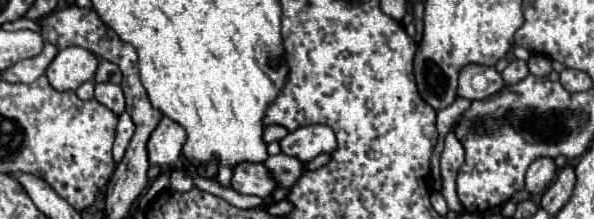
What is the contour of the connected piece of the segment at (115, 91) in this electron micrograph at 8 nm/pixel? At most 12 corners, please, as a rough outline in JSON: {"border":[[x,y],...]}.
{"border":[[95,84],[95,100],[117,116],[125,98],[117,84]]}

